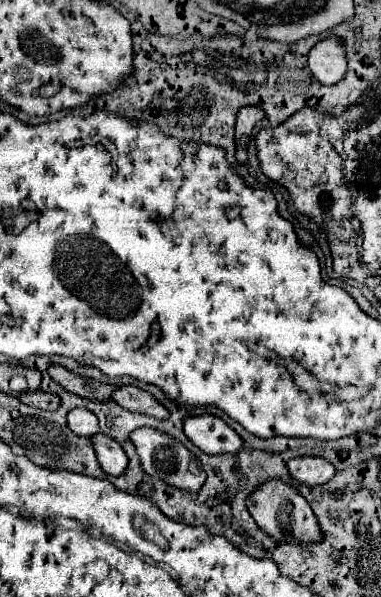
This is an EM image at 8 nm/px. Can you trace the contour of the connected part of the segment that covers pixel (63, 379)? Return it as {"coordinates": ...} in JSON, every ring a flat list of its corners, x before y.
{"coordinates":[[57,365,49,367,49,375,65,391,71,391,71,393,83,397,83,399,91,399,91,401,97,401,97,403,111,401,111,395,117,389,115,385,105,385,105,383,99,383,99,381,93,381,93,379,87,379,87,377,79,377,75,373,67,371,65,367,57,367]]}

